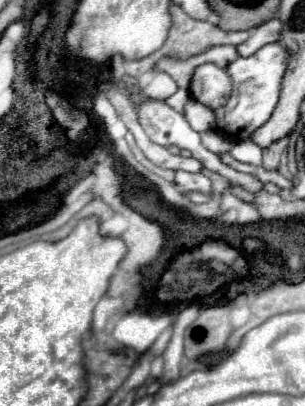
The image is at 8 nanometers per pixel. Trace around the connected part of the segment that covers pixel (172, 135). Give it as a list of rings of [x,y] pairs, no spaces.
[[[148,99],[148,101],[144,101],[144,103],[138,107],[138,119],[140,119],[142,129],[144,129],[146,135],[150,137],[150,141],[154,141],[154,143],[158,143],[158,145],[164,145],[164,147],[176,145],[176,147],[180,147],[180,149],[188,149],[188,151],[192,153],[192,157],[196,157],[206,169],[210,169],[210,171],[226,177],[226,179],[230,181],[230,185],[238,185],[238,187],[242,187],[242,189],[246,189],[246,191],[250,191],[250,193],[262,191],[264,185],[262,185],[260,179],[256,179],[256,177],[250,175],[250,173],[240,173],[240,171],[232,169],[232,167],[226,165],[216,153],[210,153],[206,147],[202,147],[202,143],[200,143],[200,139],[198,139],[198,133],[186,123],[184,115],[180,115],[178,111],[174,111],[166,101],[160,101],[160,99]]]

